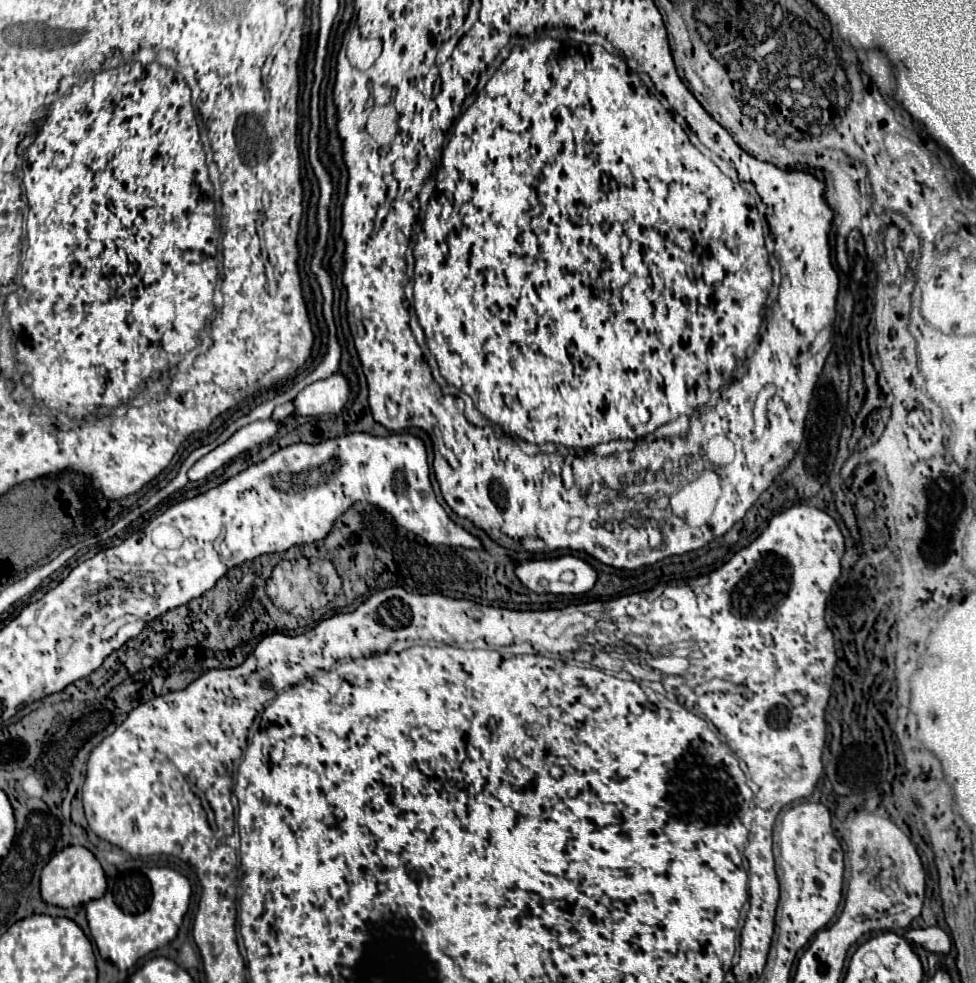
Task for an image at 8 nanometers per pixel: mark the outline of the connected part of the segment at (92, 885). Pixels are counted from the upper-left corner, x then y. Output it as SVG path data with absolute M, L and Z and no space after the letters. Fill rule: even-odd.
M69 845L63 851L59 851L57 855L53 855L49 859L49 863L45 865L45 869L41 871L41 897L45 903L49 905L57 905L63 909L69 907L81 907L93 899L99 899L105 895L107 889L107 881L105 881L105 873L99 865L99 861L95 859L95 855L85 849L85 847L75 847Z

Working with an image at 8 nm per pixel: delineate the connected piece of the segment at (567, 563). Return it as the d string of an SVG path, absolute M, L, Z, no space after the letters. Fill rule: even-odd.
M577 555L553 559L513 561L515 573L523 585L535 593L585 593L597 581L597 569Z

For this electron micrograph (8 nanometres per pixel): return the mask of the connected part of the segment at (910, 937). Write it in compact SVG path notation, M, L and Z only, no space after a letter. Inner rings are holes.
M937 926L925 929L909 929L904 935L909 942L919 944L932 953L947 954L951 949L951 938Z

